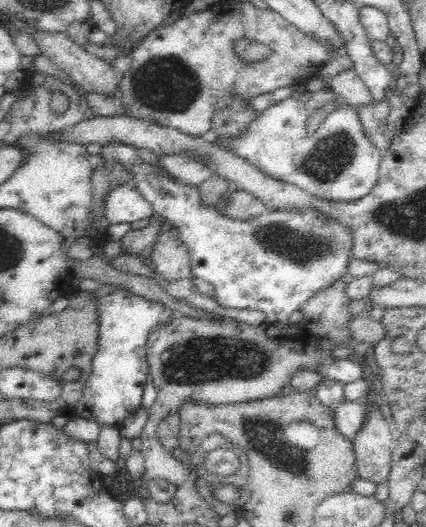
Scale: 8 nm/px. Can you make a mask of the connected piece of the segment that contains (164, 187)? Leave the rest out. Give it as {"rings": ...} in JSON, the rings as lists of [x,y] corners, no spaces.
{"rings":[[[111,141],[111,143],[105,143],[103,145],[99,158],[104,161],[111,162],[111,164],[119,162],[119,164],[123,164],[127,170],[131,170],[131,185],[133,185],[135,190],[139,191],[139,194],[141,194],[141,196],[143,196],[143,198],[151,204],[151,207],[154,209],[155,216],[158,218],[161,217],[162,219],[167,219],[170,221],[171,226],[179,229],[181,241],[186,243],[186,246],[188,247],[192,275],[213,286],[213,300],[215,300],[217,304],[231,309],[255,309],[263,311],[267,317],[267,323],[270,323],[281,330],[290,329],[290,327],[294,325],[293,323],[290,323],[290,316],[292,313],[301,310],[303,304],[311,297],[311,295],[325,289],[325,287],[329,287],[331,283],[339,281],[339,277],[341,277],[341,275],[348,273],[347,264],[351,259],[349,255],[349,249],[351,249],[351,231],[343,227],[343,225],[336,223],[335,220],[331,220],[331,218],[323,218],[317,210],[307,210],[306,212],[301,212],[301,210],[265,211],[265,213],[258,215],[256,218],[250,219],[249,221],[227,218],[227,216],[221,215],[217,212],[217,210],[215,210],[215,205],[209,207],[205,206],[205,204],[201,202],[201,196],[199,196],[196,186],[189,185],[184,181],[178,181],[178,179],[173,179],[170,175],[167,175],[164,171],[160,171],[160,169],[156,167],[156,160],[151,161],[143,158],[137,150],[138,148],[133,147],[132,145],[127,145],[126,143],[115,143]]]}

